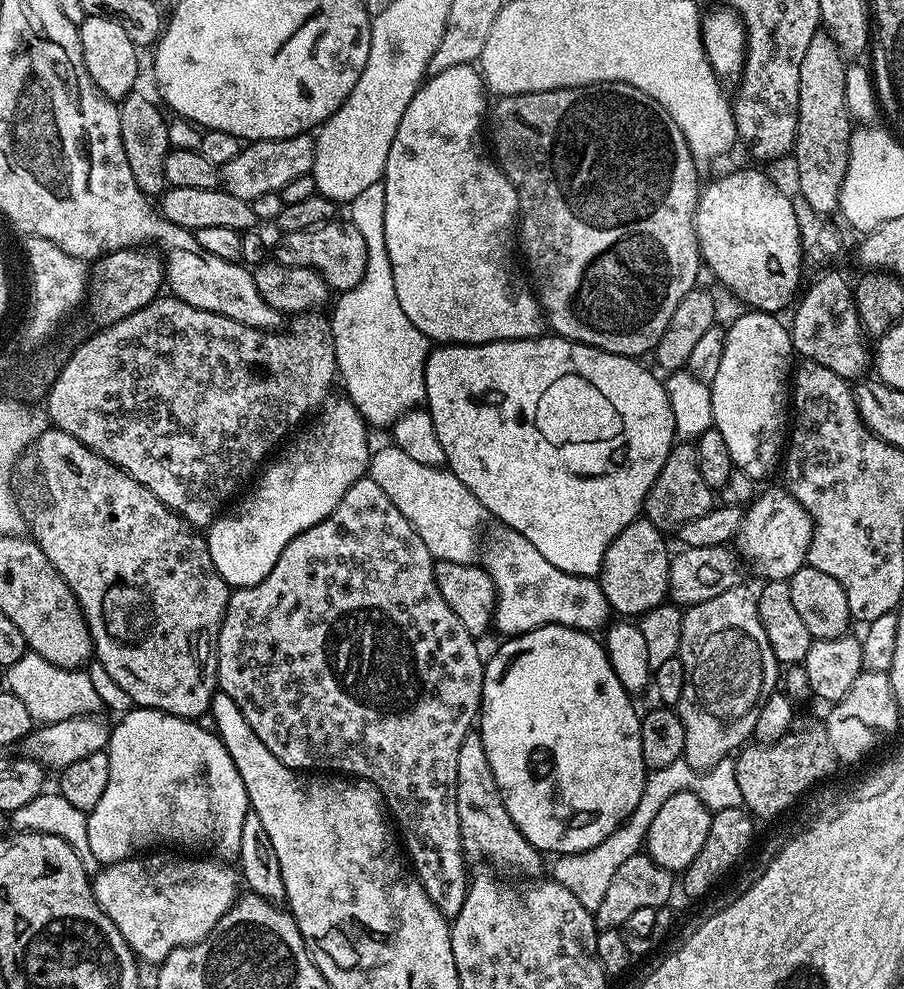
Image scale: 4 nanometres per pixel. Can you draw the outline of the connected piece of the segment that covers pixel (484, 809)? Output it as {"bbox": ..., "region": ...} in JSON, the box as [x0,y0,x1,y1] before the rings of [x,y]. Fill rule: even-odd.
{"bbox":[456,730,542,878],"region":[[[476,730],[468,732],[466,738],[462,738],[462,750],[458,750],[456,805],[464,855],[469,861],[493,860],[497,869],[521,868],[526,875],[532,876],[528,878],[541,875],[539,872],[542,853],[532,848],[530,842],[522,838],[518,826],[514,826],[514,818],[510,818],[506,810],[502,794],[494,782],[494,770],[490,770],[490,758],[486,758],[482,738]]]}

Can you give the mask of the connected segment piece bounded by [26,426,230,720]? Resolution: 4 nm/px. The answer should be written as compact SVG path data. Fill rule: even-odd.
M49 426L32 445L31 456L32 464L36 467L36 476L40 479L40 485L36 488L36 505L29 512L27 509L26 512L31 539L36 541L42 554L46 554L46 558L50 558L54 570L58 570L58 574L62 574L66 586L70 586L70 590L76 595L76 600L84 612L88 629L92 635L95 659L97 661L100 659L105 674L133 700L131 703L137 708L162 710L166 714L174 714L187 720L196 720L203 712L205 715L211 709L212 700L218 691L216 679L220 661L218 658L218 634L230 595L229 584L217 574L214 562L210 558L207 539L199 531L194 530L191 524L187 524L178 513L170 511L153 492L146 490L146 486L142 486L137 480L130 478L130 474L126 474L82 442L78 442L78 438L74 438L72 434L66 434L62 430Z

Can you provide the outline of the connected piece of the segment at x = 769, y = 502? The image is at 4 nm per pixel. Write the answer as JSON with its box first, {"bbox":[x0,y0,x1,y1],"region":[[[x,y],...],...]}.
{"bbox":[734,486,812,581],"region":[[[783,486],[764,492],[743,513],[740,531],[736,534],[734,548],[745,565],[752,564],[765,581],[789,580],[799,568],[805,567],[810,542],[812,541],[812,519],[808,511],[788,493]]]}

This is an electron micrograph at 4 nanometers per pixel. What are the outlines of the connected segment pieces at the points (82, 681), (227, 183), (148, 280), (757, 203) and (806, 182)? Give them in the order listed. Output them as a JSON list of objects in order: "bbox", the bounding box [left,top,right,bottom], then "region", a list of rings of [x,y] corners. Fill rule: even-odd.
[{"bbox":[6,650,101,724],"region":[[[29,650],[25,656],[18,658],[18,662],[14,662],[14,666],[7,668],[6,688],[25,704],[26,710],[30,710],[33,721],[53,724],[66,718],[90,716],[101,711],[100,692],[86,673],[87,671],[78,668],[54,666],[37,652]]]},{"bbox":[222,134,316,202],"region":[[[308,134],[281,140],[254,140],[245,143],[238,155],[223,164],[222,186],[230,194],[249,202],[258,198],[258,194],[280,192],[286,182],[311,173],[315,153],[316,141]]]},{"bbox":[86,247,166,326],"region":[[[143,247],[123,248],[117,252],[111,252],[108,256],[102,256],[91,265],[90,287],[86,293],[86,309],[92,315],[92,320],[96,326],[107,326],[142,310],[149,302],[157,299],[161,295],[160,287],[163,289],[166,284],[164,274],[164,261],[155,251],[144,252]]]},{"bbox":[696,168,802,314],"region":[[[740,168],[737,172],[728,172],[725,176],[710,181],[709,184],[707,181],[696,207],[696,237],[701,261],[710,270],[714,270],[721,285],[725,284],[734,295],[741,296],[748,303],[749,309],[780,314],[788,303],[791,305],[797,299],[798,289],[801,287],[802,255],[792,196],[783,196],[766,173],[759,172],[756,168]]]},{"bbox":[796,30,854,217],"region":[[[818,30],[810,38],[810,47],[802,57],[802,70],[798,74],[798,126],[796,127],[796,184],[798,194],[809,202],[822,217],[831,217],[840,207],[840,195],[850,158],[850,138],[854,131],[854,121],[846,106],[846,57],[831,36]]]}]

